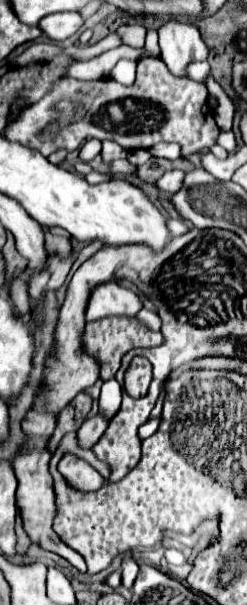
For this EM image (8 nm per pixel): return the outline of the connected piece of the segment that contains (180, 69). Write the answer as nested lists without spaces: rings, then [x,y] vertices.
[[[167,19],[159,27],[161,59],[173,75],[183,77],[185,67],[191,61],[207,59],[207,45],[201,41],[201,33],[195,25],[187,25],[177,19]]]

